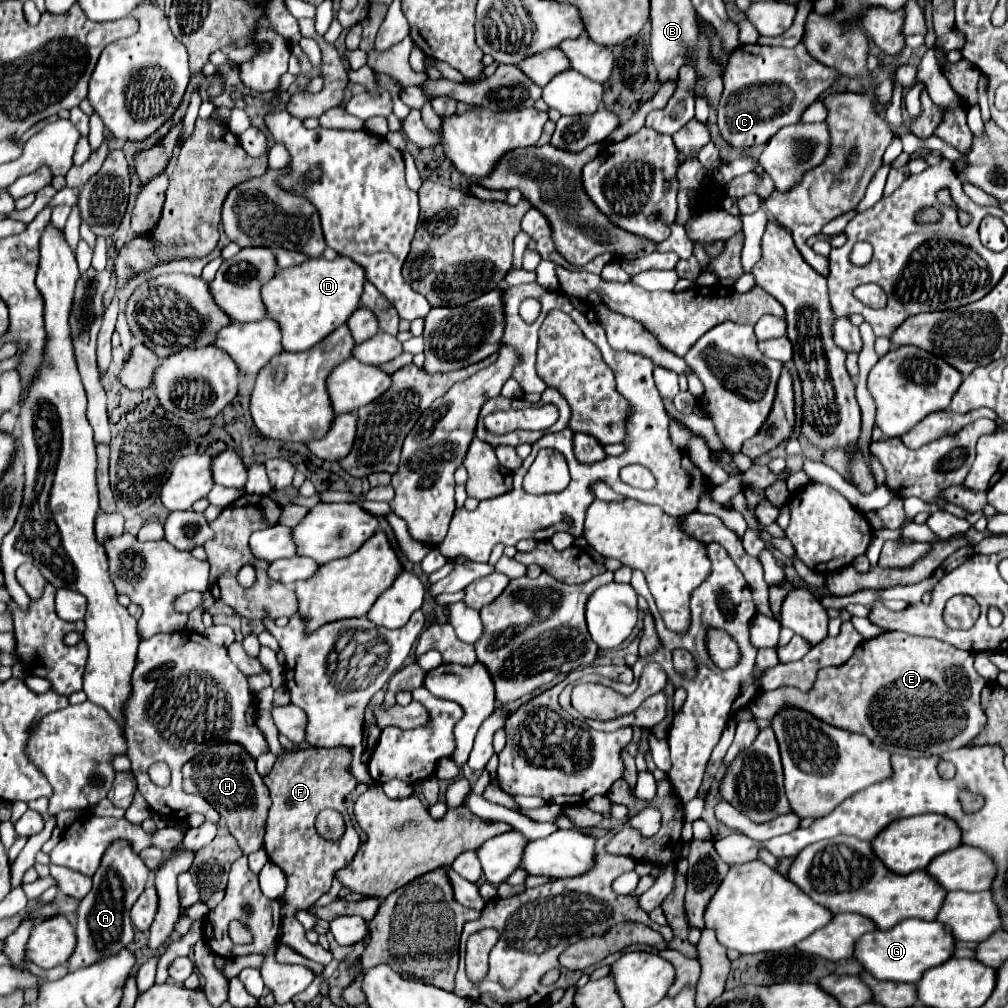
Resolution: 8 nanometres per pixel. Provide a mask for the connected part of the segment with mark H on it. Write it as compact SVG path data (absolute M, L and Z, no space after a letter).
M234 744L212 746L200 756L196 756L194 760L186 762L182 774L184 774L184 792L206 798L220 812L220 816L226 820L228 830L238 840L246 856L262 848L266 814L272 802L266 784L256 772L254 760L250 760L246 752L242 752Z

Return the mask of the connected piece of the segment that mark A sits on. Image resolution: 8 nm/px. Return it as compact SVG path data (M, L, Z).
M114 840L106 850L100 868L94 874L94 886L88 896L80 902L78 908L78 924L76 936L78 944L74 954L68 960L70 972L76 968L84 968L94 964L94 960L102 960L124 948L134 938L134 926L130 922L130 908L146 888L150 868L142 862L142 858L130 848L128 842Z

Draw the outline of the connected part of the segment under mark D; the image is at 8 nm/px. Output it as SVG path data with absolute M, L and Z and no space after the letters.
M338 256L336 260L310 258L300 266L280 270L268 284L262 286L262 300L268 308L268 316L280 322L284 350L308 350L346 324L360 308L364 282L366 270L346 256Z

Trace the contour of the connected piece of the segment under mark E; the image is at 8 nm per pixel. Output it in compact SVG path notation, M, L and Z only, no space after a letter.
M886 632L856 646L852 658L846 664L822 668L812 692L806 694L798 688L782 686L758 696L758 700L754 700L754 704L748 708L752 710L754 718L764 720L772 720L784 708L796 708L816 716L834 728L864 734L874 746L894 744L926 754L944 754L948 750L968 746L986 728L986 714L980 706L980 692L986 686L986 680L974 670L972 664L974 654L952 644L934 638L910 636L906 632Z

